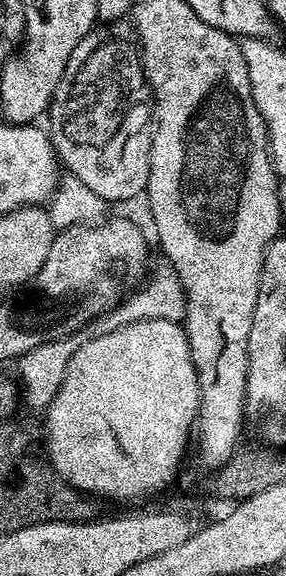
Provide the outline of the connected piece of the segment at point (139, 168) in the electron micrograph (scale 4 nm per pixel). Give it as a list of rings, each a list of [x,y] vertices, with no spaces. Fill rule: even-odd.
[[[129,21],[95,25],[88,36],[76,44],[68,60],[68,68],[64,68],[64,76],[60,76],[60,84],[54,90],[49,118],[48,133],[54,143],[54,153],[58,155],[61,165],[69,173],[75,174],[80,184],[84,184],[84,188],[96,192],[96,196],[108,204],[126,202],[145,191],[150,171],[152,95],[142,67],[138,36]]]

